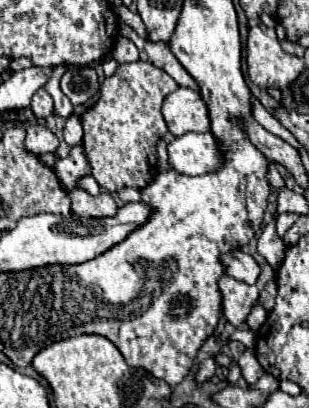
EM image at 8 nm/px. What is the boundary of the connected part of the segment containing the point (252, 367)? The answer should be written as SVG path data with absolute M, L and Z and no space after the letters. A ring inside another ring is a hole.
M246 349L246 351L242 353L242 357L238 359L238 365L240 365L242 377L246 379L248 385L256 383L256 381L264 375L264 369L260 367L260 363L258 363L258 359L256 359L256 355L254 355L252 349Z

